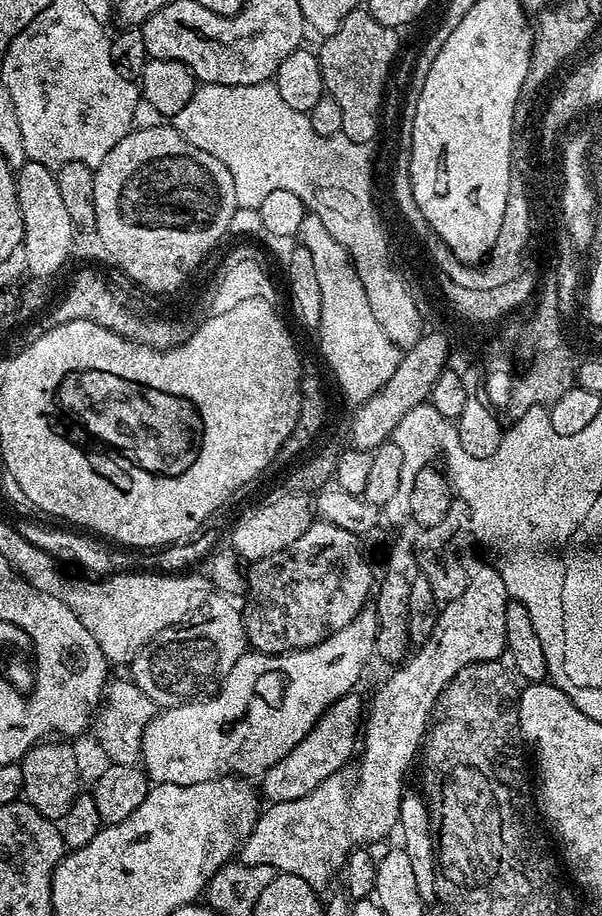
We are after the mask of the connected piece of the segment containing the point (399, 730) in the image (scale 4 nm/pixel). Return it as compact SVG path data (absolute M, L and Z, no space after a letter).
M465 555L462 561L462 570L468 576L466 590L439 609L430 638L373 694L362 730L362 747L355 761L356 773L347 776L347 771L335 772L302 798L269 803L241 844L239 863L263 862L277 872L298 874L312 888L324 890L335 876L337 879L352 849L371 845L371 840L380 840L397 827L400 798L406 791L404 775L421 751L441 692L467 664L496 662L506 652L508 591L495 563L472 555Z

